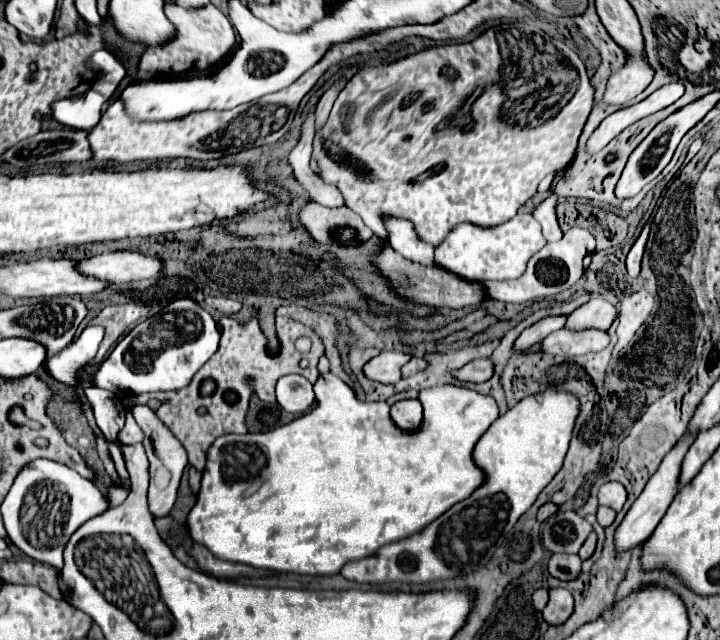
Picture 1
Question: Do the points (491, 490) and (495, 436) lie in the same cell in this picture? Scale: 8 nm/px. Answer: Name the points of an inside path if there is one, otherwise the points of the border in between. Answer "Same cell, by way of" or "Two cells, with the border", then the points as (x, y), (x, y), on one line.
Same cell, by way of (497, 463)

